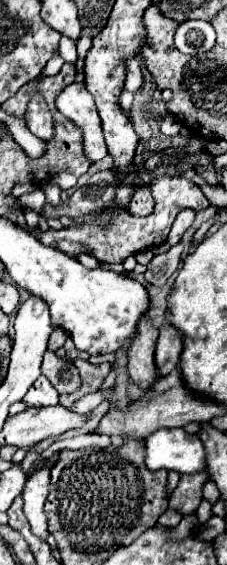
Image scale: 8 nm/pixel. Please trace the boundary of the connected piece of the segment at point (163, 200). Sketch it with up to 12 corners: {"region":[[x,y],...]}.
{"region":[[156,180],[150,216],[108,208],[94,222],[46,232],[102,262],[160,246],[184,208],[210,202],[190,180]]}

